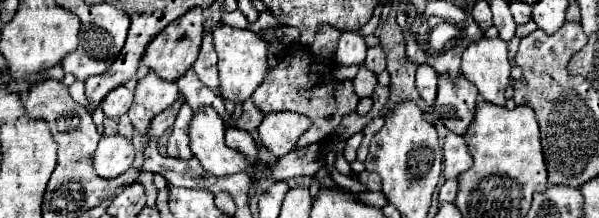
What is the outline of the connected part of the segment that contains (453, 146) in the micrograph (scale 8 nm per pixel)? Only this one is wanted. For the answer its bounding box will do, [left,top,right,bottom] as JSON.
[444,132,472,178]

